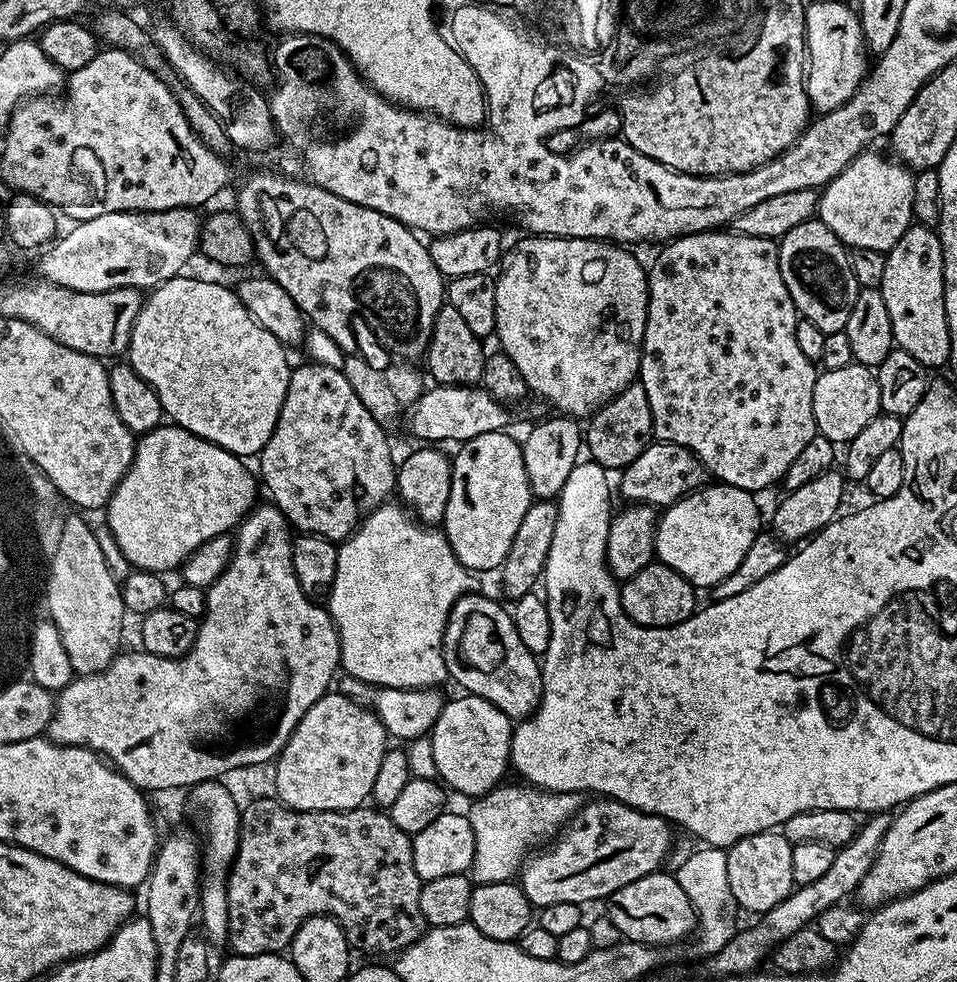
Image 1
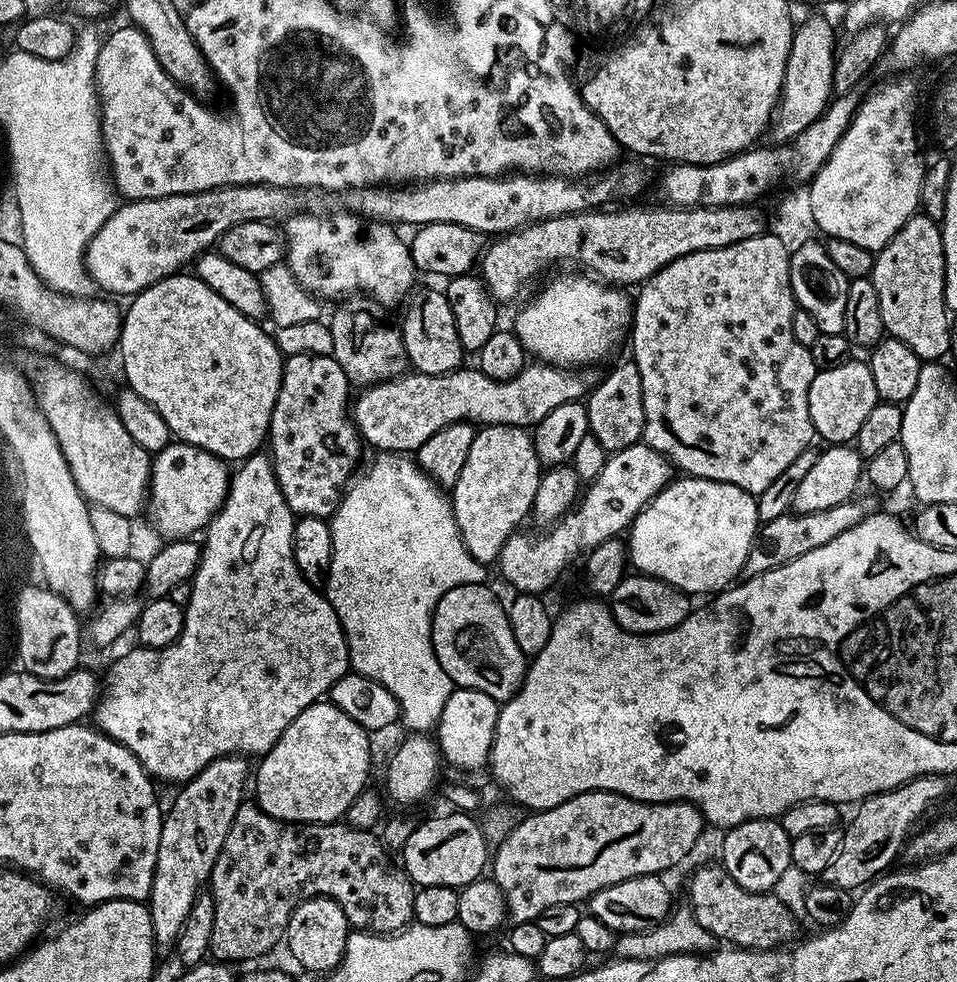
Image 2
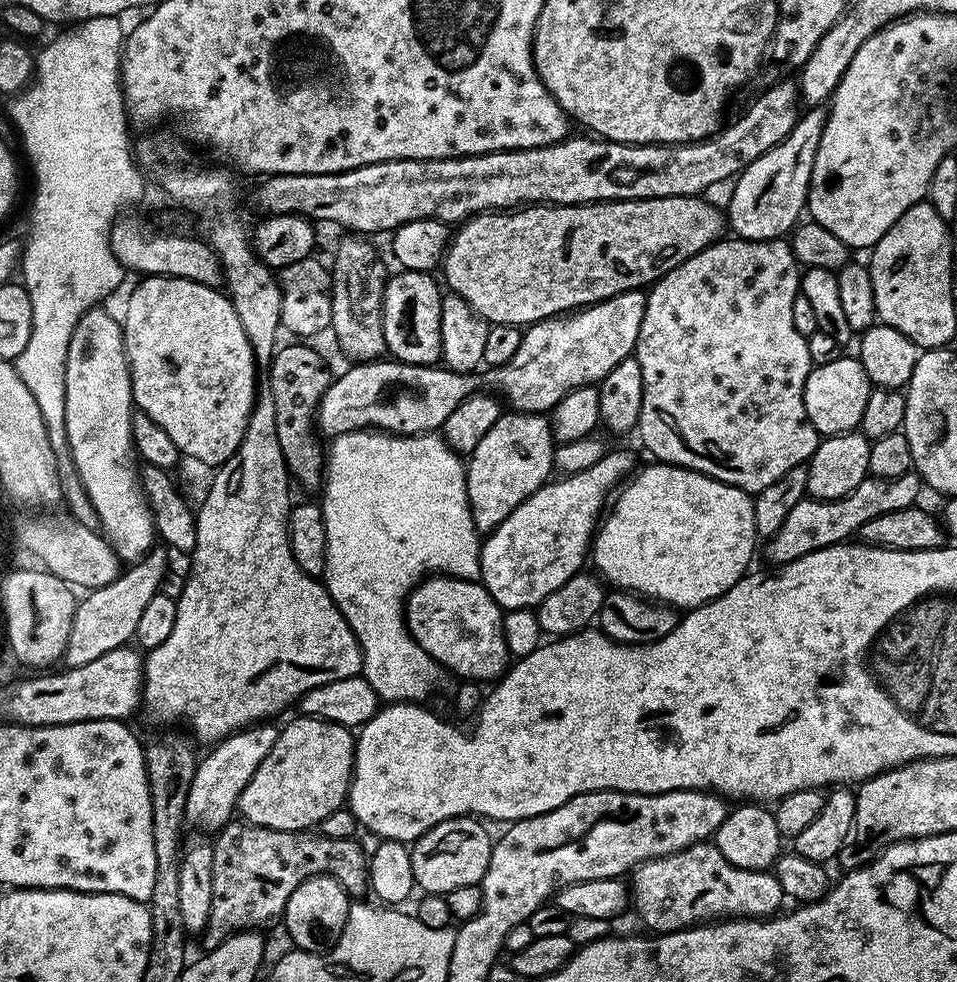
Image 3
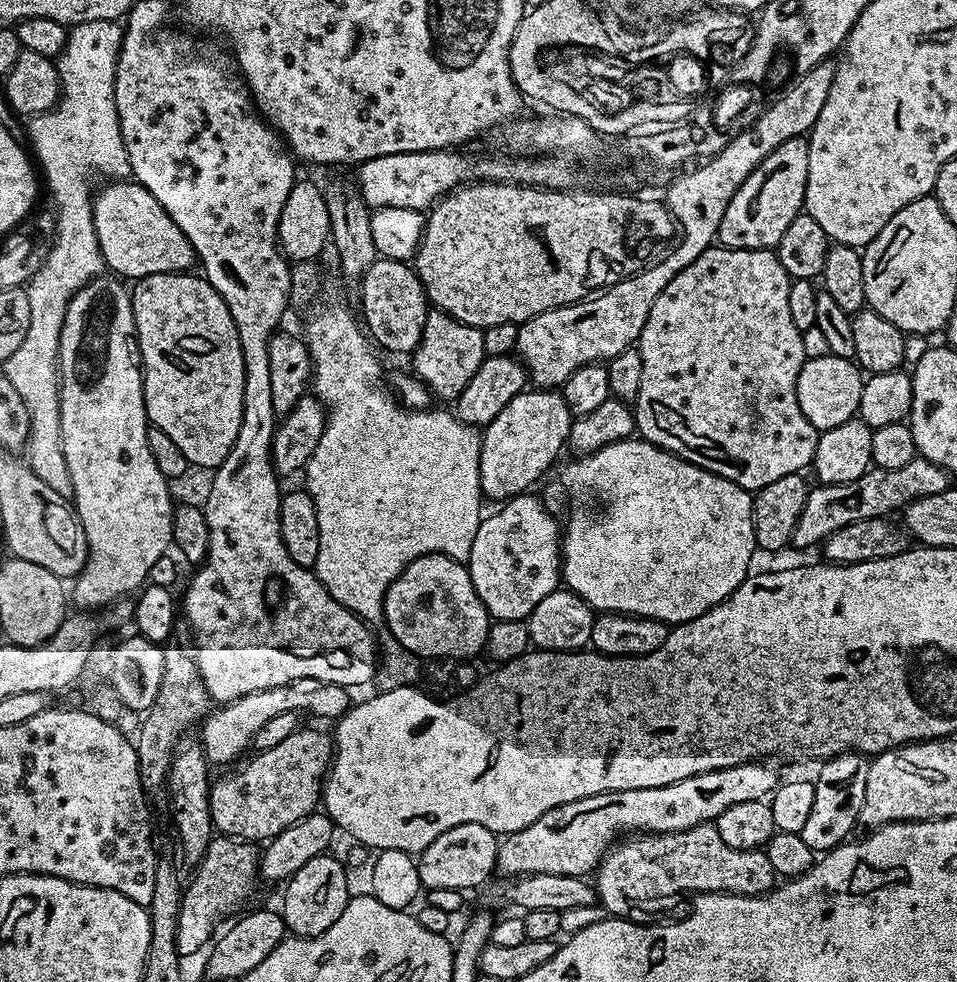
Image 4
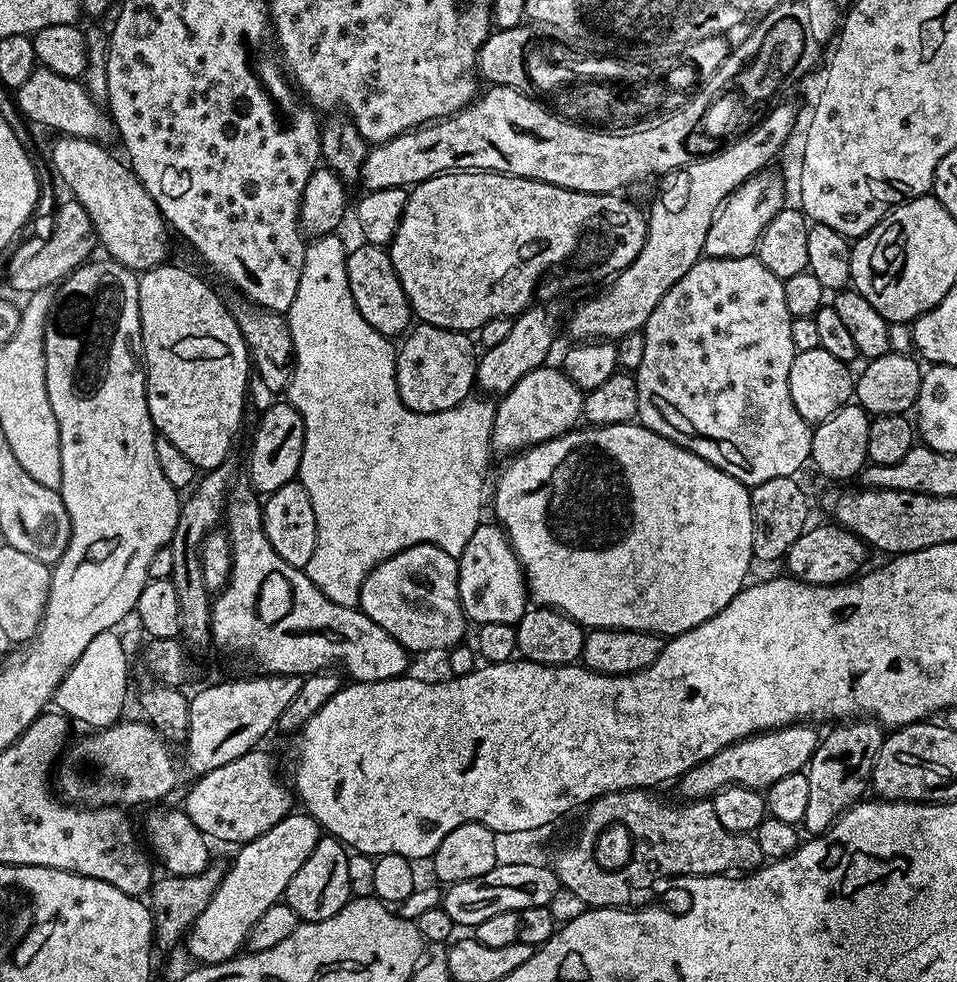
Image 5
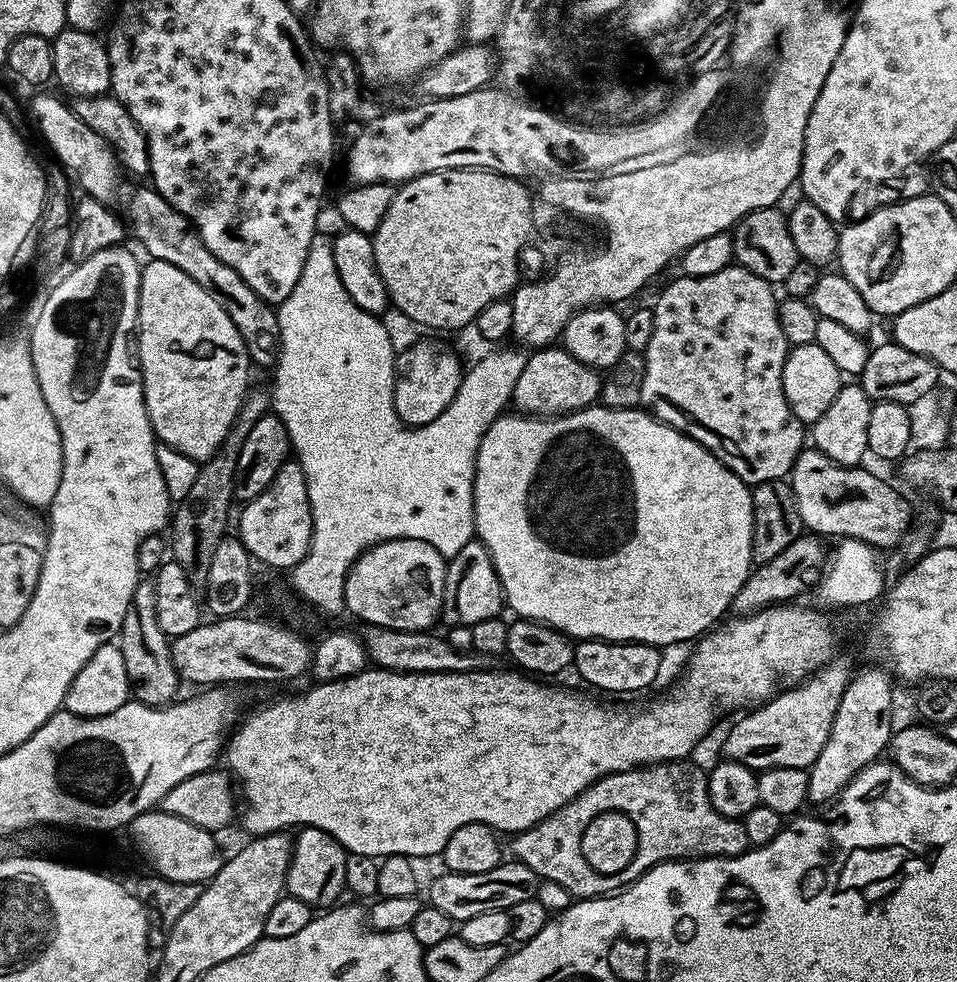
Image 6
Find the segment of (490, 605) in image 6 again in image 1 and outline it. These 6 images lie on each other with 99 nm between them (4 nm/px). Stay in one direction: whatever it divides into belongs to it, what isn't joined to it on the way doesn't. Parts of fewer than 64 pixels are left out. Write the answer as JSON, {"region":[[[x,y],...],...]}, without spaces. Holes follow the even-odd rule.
{"region":[[[653,442],[646,450],[642,450],[642,454],[638,454],[638,458],[634,458],[634,462],[630,462],[630,466],[623,468],[619,476],[618,492],[625,496],[625,501],[667,506],[701,487],[705,483],[706,469],[702,461],[686,446]]]}

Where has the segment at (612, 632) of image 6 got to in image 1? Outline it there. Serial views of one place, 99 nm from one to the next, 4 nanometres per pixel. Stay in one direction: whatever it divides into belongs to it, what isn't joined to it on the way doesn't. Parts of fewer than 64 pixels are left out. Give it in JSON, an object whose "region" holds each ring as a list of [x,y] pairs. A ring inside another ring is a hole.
{"region":[[[710,484],[667,505],[659,513],[656,526],[655,559],[678,570],[700,590],[711,590],[722,578],[734,574],[762,528],[753,493],[729,484]]]}

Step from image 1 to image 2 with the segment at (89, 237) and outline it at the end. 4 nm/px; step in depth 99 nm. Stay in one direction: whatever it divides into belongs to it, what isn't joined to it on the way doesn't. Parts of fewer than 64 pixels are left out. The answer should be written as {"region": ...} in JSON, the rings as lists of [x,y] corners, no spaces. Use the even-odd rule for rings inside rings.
{"region":[[[227,184],[224,188],[205,192],[121,203],[116,213],[102,226],[102,230],[98,230],[98,234],[94,234],[94,238],[88,243],[84,255],[88,276],[97,289],[105,288],[108,292],[117,292],[120,296],[131,298],[136,293],[154,286],[154,282],[177,275],[183,269],[180,268],[183,264],[191,265],[197,256],[211,249],[220,236],[226,234],[226,230],[242,222],[287,221],[288,217],[301,211],[300,196],[301,193],[295,188],[270,188],[266,184]]]}

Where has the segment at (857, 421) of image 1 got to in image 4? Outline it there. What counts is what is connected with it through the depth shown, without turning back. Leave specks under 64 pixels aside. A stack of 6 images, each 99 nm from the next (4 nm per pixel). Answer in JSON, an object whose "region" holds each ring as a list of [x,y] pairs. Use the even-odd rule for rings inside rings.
{"region":[[[829,354],[813,360],[805,359],[796,387],[798,406],[802,406],[802,414],[806,414],[806,418],[820,432],[842,426],[842,422],[853,419],[859,413],[865,379],[859,364],[841,356]]]}

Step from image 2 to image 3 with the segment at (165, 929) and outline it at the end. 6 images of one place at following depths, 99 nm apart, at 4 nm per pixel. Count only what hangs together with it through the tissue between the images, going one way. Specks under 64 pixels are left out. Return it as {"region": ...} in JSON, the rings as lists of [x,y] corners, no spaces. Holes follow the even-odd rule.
{"region":[[[261,722],[242,732],[234,732],[225,740],[213,743],[208,754],[199,759],[187,792],[185,821],[190,826],[215,831],[237,815],[242,790],[246,790],[250,778],[254,778],[254,770],[262,766],[262,758],[274,750],[274,742],[280,737],[280,728],[274,725]]]}

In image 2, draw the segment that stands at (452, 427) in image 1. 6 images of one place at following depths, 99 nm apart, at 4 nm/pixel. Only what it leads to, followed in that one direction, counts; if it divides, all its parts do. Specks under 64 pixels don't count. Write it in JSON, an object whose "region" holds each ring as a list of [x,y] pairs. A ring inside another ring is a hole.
{"region":[[[543,362],[525,363],[524,369],[509,380],[486,378],[479,367],[468,367],[437,376],[412,370],[397,380],[365,387],[350,408],[361,441],[373,444],[380,452],[412,454],[430,434],[438,434],[442,426],[451,424],[501,424],[528,430],[540,424],[550,410],[558,410],[566,402],[583,401],[598,383],[598,376],[592,373],[595,371],[558,368]]]}

